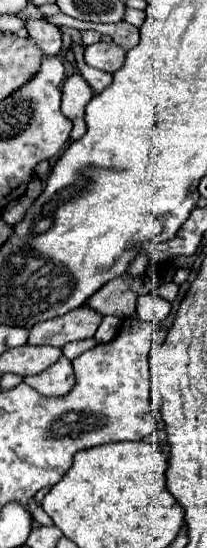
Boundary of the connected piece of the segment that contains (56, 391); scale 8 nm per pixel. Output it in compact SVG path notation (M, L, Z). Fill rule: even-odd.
M62 355L52 367L42 371L40 375L24 377L24 383L28 383L44 397L64 397L74 387L72 363Z

